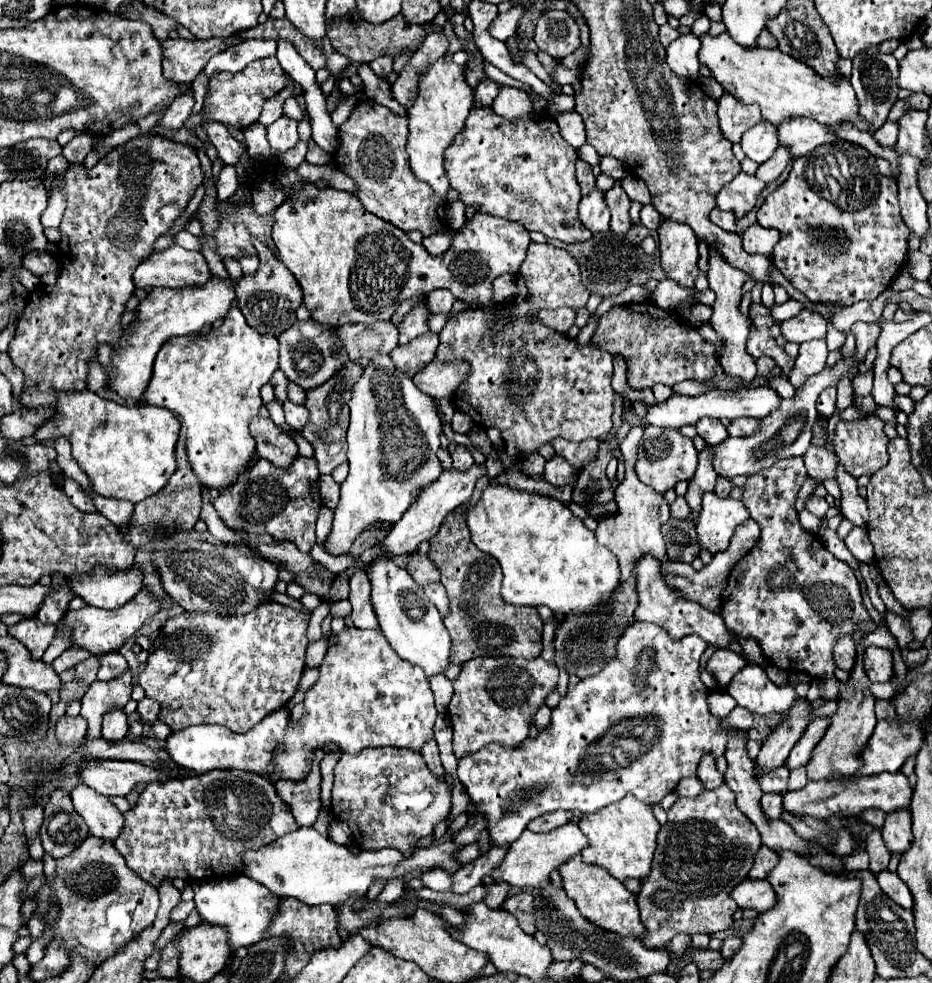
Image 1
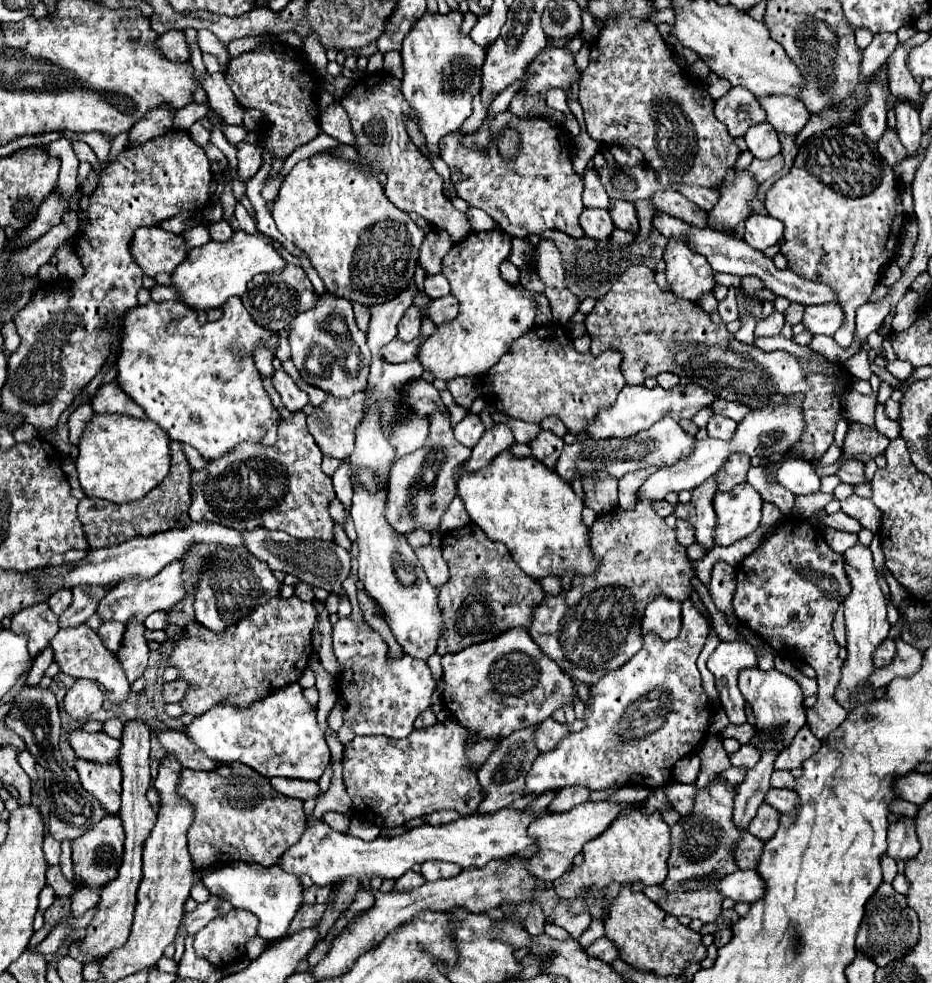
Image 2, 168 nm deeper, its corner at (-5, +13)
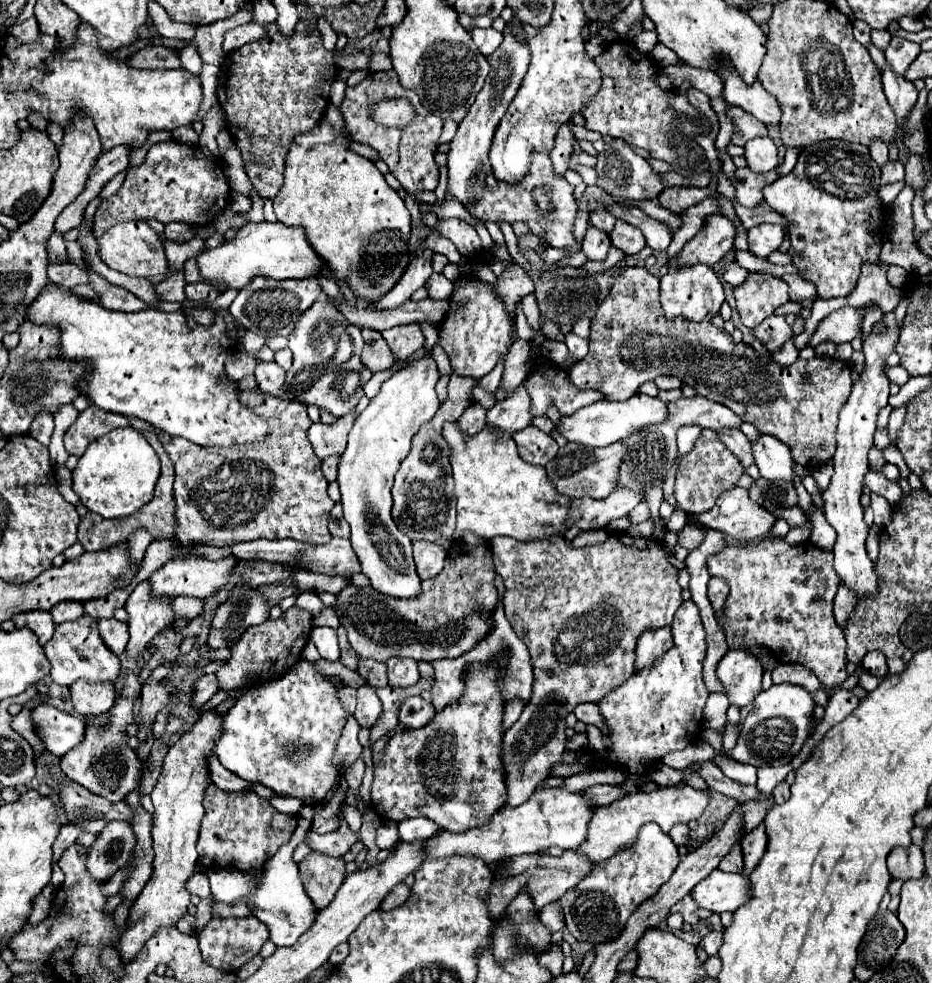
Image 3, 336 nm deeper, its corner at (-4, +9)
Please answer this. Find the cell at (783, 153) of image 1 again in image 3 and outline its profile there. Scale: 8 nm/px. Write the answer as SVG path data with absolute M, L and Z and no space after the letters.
M748 167L744 169L736 169L736 177L738 177L738 185L736 185L736 201L744 207L754 207L762 201L762 189L770 183L774 183L780 175L778 171L768 171L768 173L754 173Z

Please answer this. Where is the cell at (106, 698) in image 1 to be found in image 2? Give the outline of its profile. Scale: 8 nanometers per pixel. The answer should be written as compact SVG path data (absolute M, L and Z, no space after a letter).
M129 619L117 659L123 663L129 683L133 683L135 679L139 679L143 675L143 671L147 667L147 659L149 659L149 647L147 647L147 639L145 639L145 625L141 621Z

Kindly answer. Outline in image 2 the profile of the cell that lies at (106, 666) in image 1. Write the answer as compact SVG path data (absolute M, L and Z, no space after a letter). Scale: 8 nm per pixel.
M103 621L101 627L97 629L101 641L105 643L105 647L113 653L119 651L121 641L123 641L123 633L125 633L125 625L119 621Z

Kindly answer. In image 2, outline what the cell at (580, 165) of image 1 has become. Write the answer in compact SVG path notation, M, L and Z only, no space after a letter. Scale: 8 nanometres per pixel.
M585 169L583 175L585 191L583 191L583 205L591 209L609 209L609 199L603 187L599 187L599 175L595 175L595 169Z

